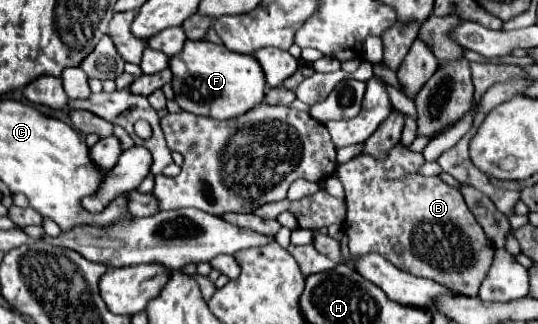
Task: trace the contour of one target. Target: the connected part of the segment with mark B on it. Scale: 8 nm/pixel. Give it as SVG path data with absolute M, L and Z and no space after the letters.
M398 145L398 149L390 151L386 161L374 161L374 157L358 155L352 161L336 167L334 175L340 179L346 191L348 215L344 221L344 231L348 233L348 249L354 253L354 257L360 257L362 253L380 253L388 261L394 261L394 265L398 265L402 271L432 279L458 295L476 297L494 261L496 249L476 223L456 187L446 185L438 177L420 177L416 173L422 163L424 157L420 153L412 153L404 145Z

